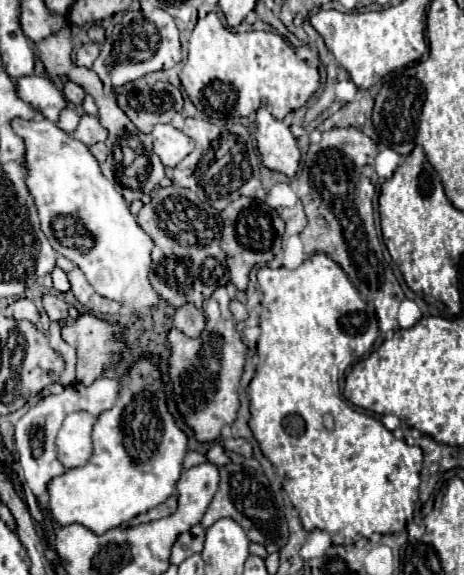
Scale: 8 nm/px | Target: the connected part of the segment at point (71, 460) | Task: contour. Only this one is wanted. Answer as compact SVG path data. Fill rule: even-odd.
M84 411L70 413L56 437L56 455L66 469L82 467L92 457L92 425L94 417Z

